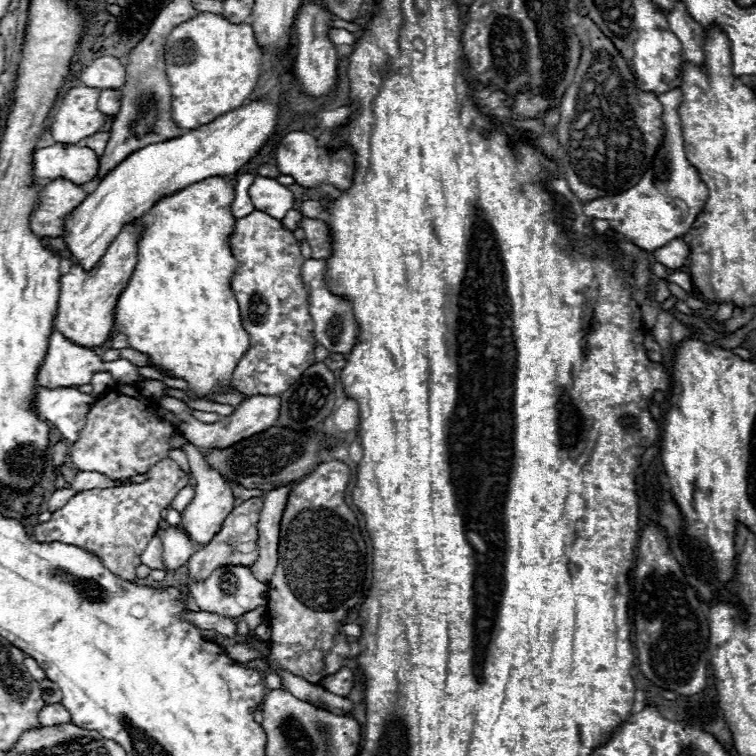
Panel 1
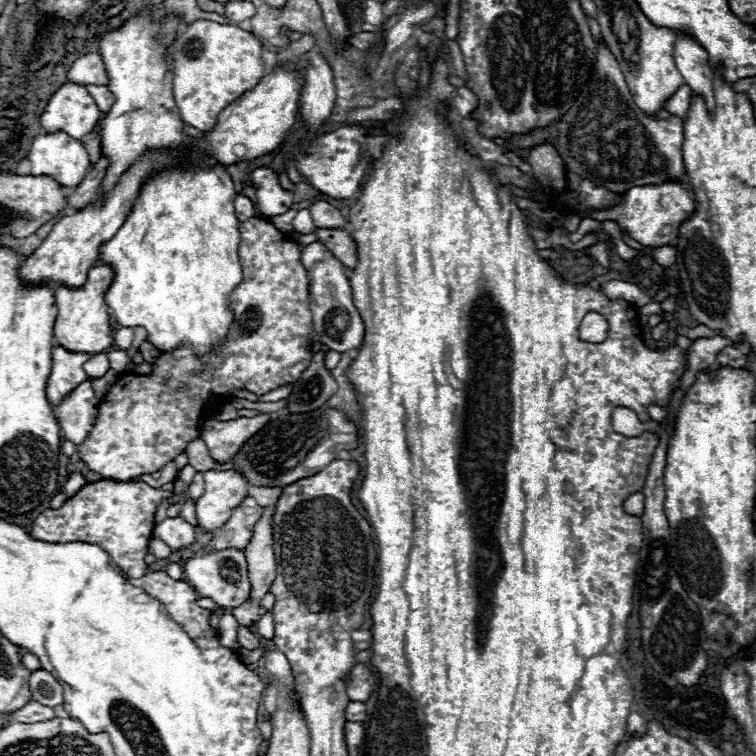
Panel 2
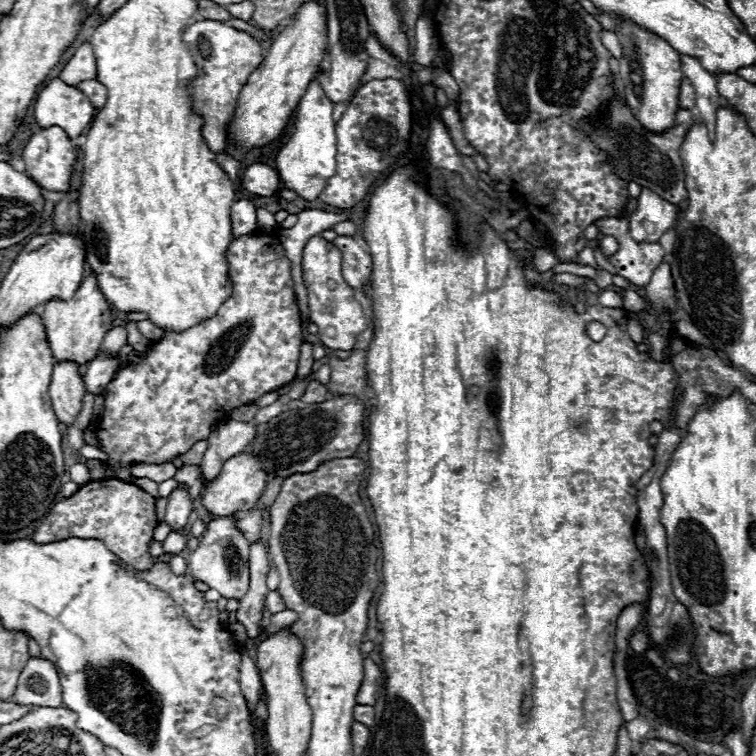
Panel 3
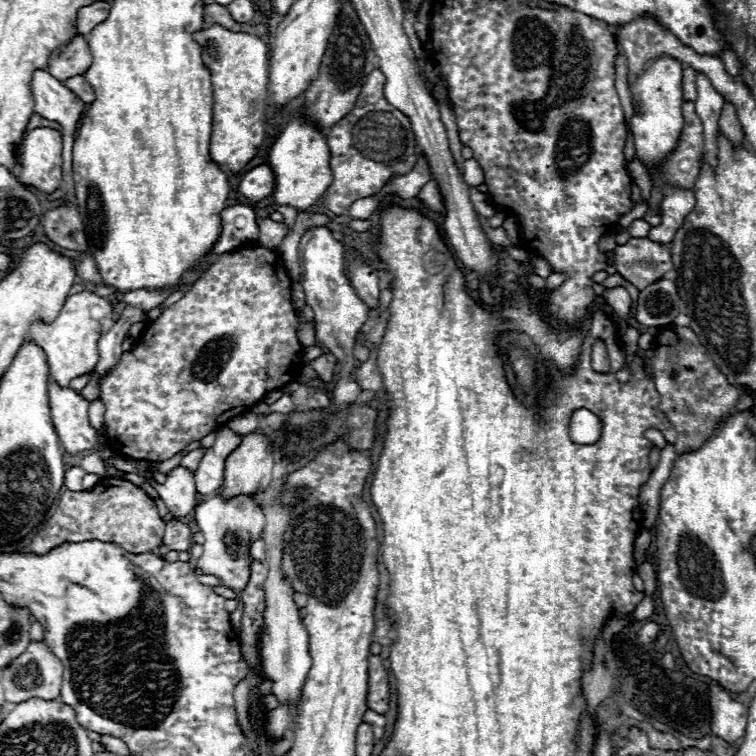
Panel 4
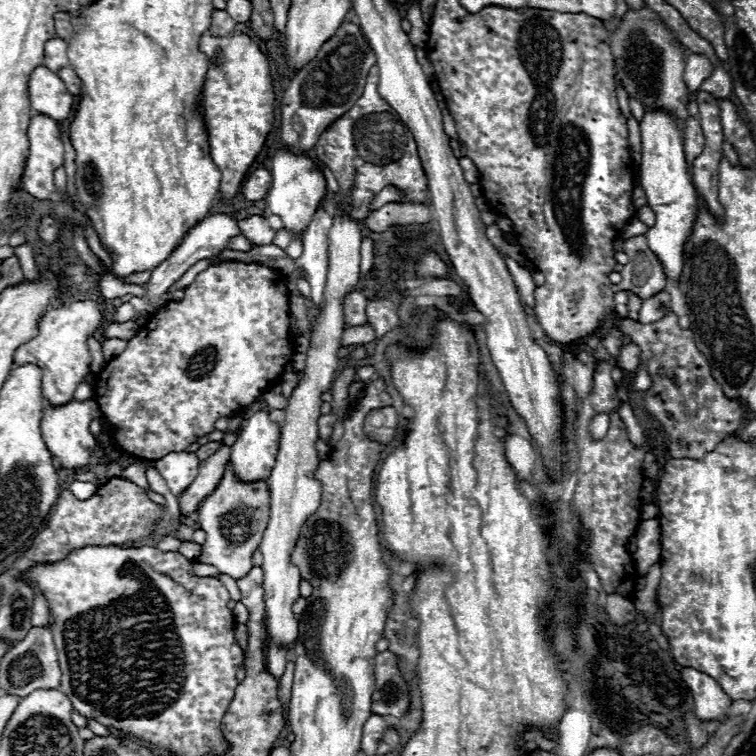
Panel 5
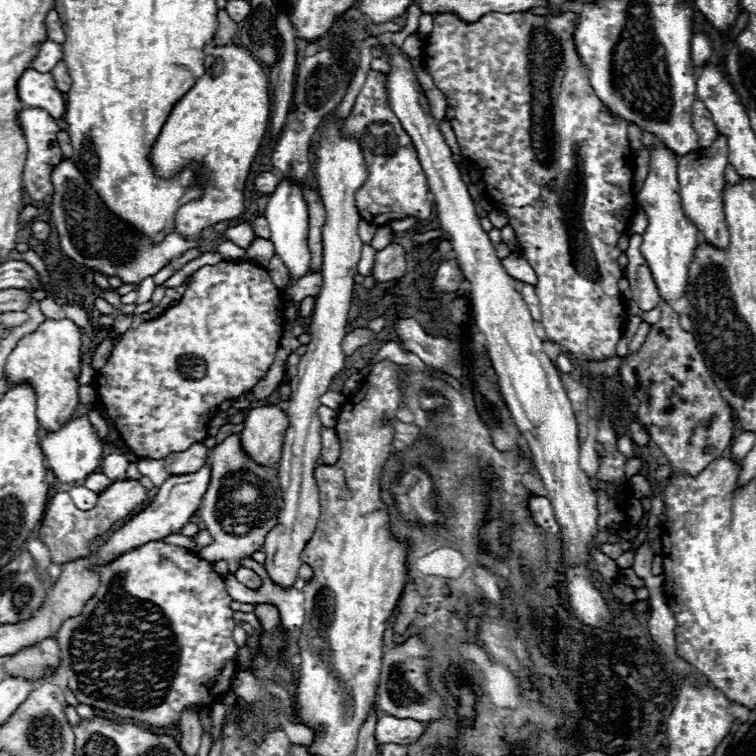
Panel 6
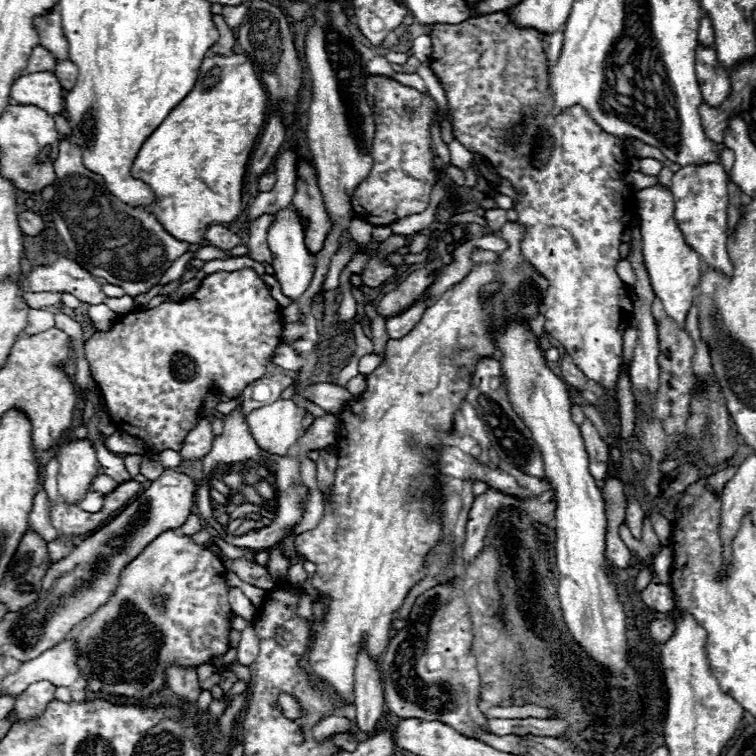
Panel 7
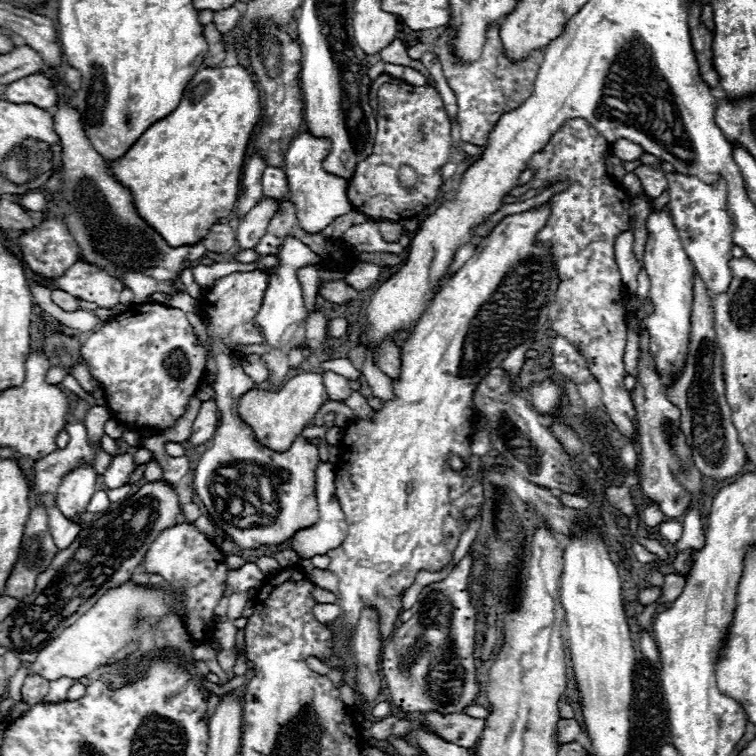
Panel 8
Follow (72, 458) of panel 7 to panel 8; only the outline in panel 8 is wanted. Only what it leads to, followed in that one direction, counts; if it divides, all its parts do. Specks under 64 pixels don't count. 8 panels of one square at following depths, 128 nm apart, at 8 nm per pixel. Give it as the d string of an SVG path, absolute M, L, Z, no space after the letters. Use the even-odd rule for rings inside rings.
M90 464L78 466L62 478L56 490L56 502L66 518L72 520L74 514L86 510L90 498L96 492L96 480L98 476Z

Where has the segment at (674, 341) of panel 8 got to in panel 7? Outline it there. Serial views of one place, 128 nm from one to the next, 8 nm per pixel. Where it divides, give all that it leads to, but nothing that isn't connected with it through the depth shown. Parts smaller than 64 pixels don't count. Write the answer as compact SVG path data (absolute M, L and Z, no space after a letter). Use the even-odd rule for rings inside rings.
M660 182L636 192L638 216L640 216L640 234L642 234L642 256L650 282L654 286L656 298L662 300L666 314L684 328L684 320L694 302L694 286L700 278L700 256L686 244L682 230L674 220L674 200L670 188L664 188Z

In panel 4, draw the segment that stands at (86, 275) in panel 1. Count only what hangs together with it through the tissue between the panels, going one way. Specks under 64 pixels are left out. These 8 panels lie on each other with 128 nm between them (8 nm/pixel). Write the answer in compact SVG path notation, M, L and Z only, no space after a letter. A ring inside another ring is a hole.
M82 290L78 294L72 294L66 300L66 306L62 308L62 312L58 314L56 320L52 320L50 324L46 322L34 322L30 326L28 332L28 340L36 342L48 358L48 366L50 366L50 378L56 380L60 386L68 386L72 378L88 374L94 370L96 362L98 362L98 338L102 334L106 334L106 330L110 330L110 326L114 326L112 320L112 304L90 292L90 290Z

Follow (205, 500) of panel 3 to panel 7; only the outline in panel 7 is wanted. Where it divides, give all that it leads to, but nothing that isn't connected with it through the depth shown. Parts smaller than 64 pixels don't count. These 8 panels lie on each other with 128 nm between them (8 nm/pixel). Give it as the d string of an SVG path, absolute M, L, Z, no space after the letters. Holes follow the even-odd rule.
M276 400L274 404L252 410L246 416L246 424L250 428L252 438L264 452L276 454L276 456L286 456L288 448L292 444L296 444L296 440L302 436L302 412L304 410L294 400Z

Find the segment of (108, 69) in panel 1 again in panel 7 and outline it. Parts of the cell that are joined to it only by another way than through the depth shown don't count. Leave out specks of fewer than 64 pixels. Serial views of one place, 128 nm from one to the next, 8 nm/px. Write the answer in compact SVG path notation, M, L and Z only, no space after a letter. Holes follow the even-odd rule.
M36 46L32 50L32 56L28 60L28 68L26 68L26 74L32 74L34 70L52 70L56 64L56 58L52 52L48 52L46 48L42 46Z

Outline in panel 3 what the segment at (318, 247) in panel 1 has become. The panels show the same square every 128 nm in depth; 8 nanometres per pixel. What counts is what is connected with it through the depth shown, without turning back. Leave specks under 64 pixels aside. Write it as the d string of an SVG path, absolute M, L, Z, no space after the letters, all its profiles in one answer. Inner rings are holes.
M336 236L332 240L332 244L342 254L342 274L346 278L346 282L352 288L362 290L362 286L368 280L370 270L372 270L372 258L370 258L370 254L364 250L364 246L360 246L350 236Z

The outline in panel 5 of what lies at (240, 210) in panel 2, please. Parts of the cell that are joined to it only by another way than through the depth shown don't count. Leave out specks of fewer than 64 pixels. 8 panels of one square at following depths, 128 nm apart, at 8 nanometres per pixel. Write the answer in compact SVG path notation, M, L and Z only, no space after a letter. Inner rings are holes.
M214 214L214 216L210 216L210 218L206 218L206 220L202 220L196 228L192 228L188 234L186 234L186 238L182 240L182 244L178 246L178 250L174 250L174 254L166 260L166 262L162 262L162 266L156 266L154 270L152 270L152 276L150 276L150 280L146 282L146 296L142 296L142 298L132 298L130 300L130 304L134 306L134 318L132 320L138 320L138 318L148 318L152 312L156 312L158 308L160 308L160 296L162 294L166 294L166 290L190 268L190 266L194 266L198 260L204 260L204 258L212 258L212 256L216 256L218 252L222 252L224 248L226 248L226 244L230 242L230 238L234 238L234 236L240 236L242 232L240 232L240 228L238 228L238 220L236 218L232 218L232 216L228 216L228 214Z

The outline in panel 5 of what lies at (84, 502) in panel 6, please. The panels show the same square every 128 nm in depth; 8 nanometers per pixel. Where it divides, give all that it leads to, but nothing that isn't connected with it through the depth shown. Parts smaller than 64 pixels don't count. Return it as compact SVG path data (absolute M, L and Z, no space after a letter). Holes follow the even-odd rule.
M72 482L70 490L74 492L76 498L90 498L96 492L96 484L92 484L92 482Z

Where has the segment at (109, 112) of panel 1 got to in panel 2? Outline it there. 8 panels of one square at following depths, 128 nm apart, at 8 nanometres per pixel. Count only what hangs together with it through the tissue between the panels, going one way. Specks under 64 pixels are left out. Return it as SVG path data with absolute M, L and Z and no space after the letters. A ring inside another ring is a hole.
M88 86L88 90L90 90L90 94L94 94L94 102L96 102L98 110L102 110L102 112L108 112L112 108L112 104L116 102L114 94L106 86Z

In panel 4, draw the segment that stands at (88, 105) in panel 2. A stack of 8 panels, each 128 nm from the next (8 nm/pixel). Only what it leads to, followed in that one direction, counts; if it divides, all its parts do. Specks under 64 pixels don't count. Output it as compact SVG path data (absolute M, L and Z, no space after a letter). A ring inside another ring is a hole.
M38 70L34 72L34 78L32 78L32 98L34 98L34 114L46 118L46 120L52 120L52 122L58 122L62 126L62 185L61 189L66 192L66 202L75 201L74 180L72 178L73 169L73 144L74 144L74 132L78 128L78 122L82 120L84 116L84 110L86 110L86 102L80 100L72 90L68 90L60 80L56 80L54 76L50 76L48 72L44 70Z

